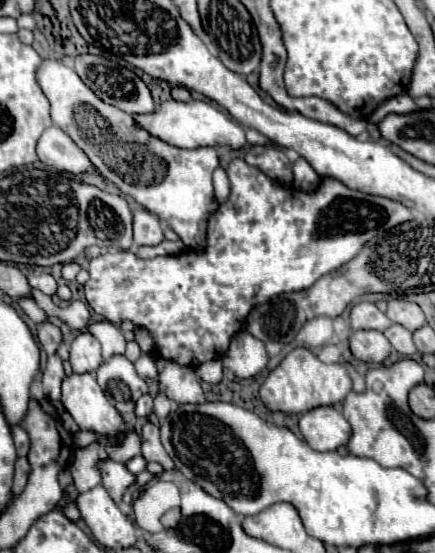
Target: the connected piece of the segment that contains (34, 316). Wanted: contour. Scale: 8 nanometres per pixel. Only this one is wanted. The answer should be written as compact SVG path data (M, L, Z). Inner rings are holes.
M22 299L22 301L20 301L20 307L24 309L24 313L26 313L32 321L36 321L36 323L44 323L44 321L46 321L44 309L40 309L34 299Z

